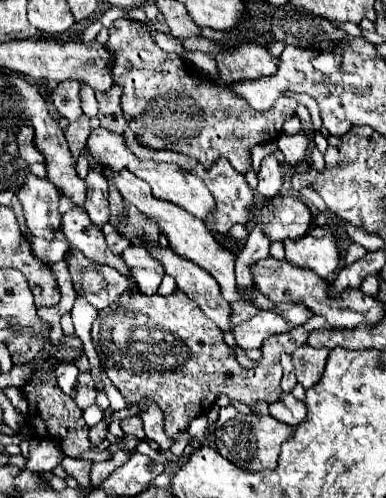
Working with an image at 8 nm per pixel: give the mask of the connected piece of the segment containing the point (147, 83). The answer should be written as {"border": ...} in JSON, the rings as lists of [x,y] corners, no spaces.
{"border":[[[115,20],[105,48],[113,58],[113,82],[123,88],[123,116],[143,148],[175,150],[205,166],[225,156],[237,172],[245,172],[251,168],[249,150],[255,144],[275,142],[281,136],[283,122],[297,114],[299,102],[291,96],[279,98],[267,112],[257,112],[245,100],[233,96],[227,86],[199,84],[191,78],[191,68],[177,54],[161,50],[141,22]]]}

